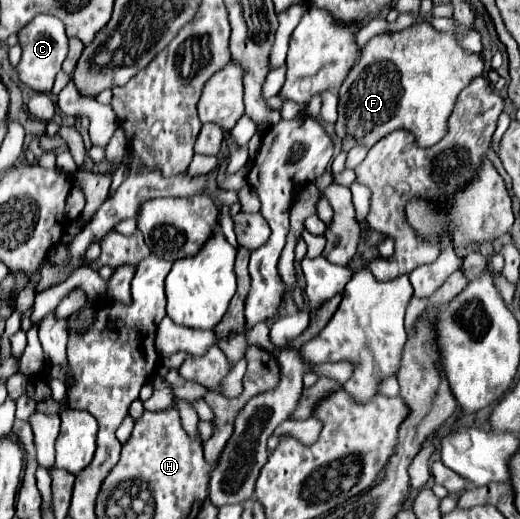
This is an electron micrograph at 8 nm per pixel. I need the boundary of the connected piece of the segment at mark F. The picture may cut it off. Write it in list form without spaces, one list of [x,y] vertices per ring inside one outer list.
[[[430,24],[374,36],[338,92],[340,104],[334,132],[342,140],[342,150],[348,152],[354,144],[370,148],[394,130],[412,132],[422,148],[432,146],[446,136],[446,120],[456,96],[474,78],[482,76],[482,70],[480,56],[466,52],[452,32],[436,32]]]

